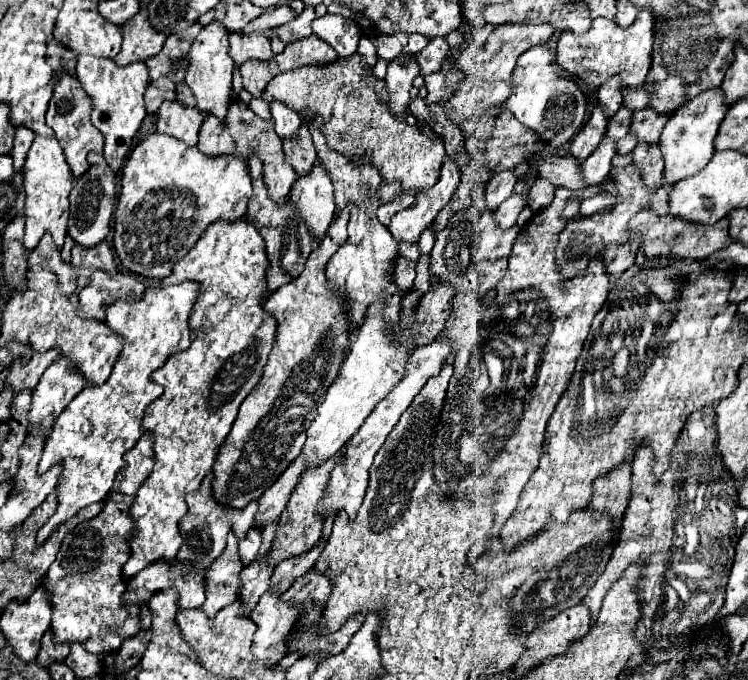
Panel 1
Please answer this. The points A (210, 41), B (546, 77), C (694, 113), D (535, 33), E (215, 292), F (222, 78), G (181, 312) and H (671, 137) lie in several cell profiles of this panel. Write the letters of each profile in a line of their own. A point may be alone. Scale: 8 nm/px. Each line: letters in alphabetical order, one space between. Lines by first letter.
A F
B
C H
D
E
G

